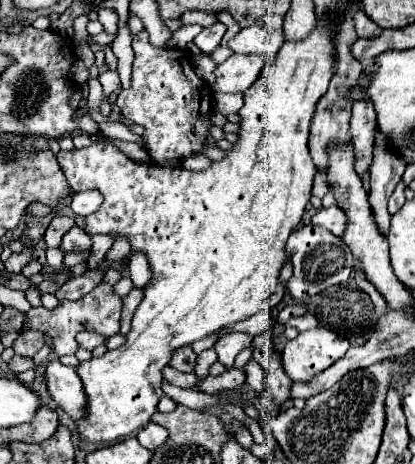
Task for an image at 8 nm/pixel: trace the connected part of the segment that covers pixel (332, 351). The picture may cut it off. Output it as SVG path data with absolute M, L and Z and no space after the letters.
M316 327L300 333L282 349L282 365L292 381L310 381L350 349L350 341L330 329Z

